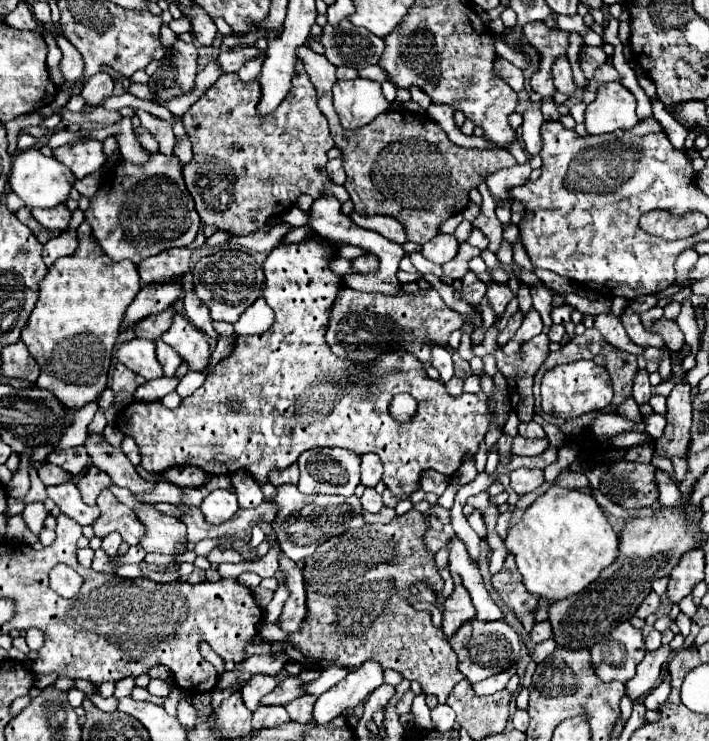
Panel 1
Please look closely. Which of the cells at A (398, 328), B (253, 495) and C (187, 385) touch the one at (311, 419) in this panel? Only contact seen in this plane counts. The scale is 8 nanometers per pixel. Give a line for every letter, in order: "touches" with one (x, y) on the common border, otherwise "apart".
A: touches (325, 331)
B: touches (249, 473)
C: touches (196, 389)

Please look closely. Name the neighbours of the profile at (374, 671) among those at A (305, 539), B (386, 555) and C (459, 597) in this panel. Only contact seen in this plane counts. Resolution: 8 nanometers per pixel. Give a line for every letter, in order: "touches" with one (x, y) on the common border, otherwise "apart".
A: apart
B: touches (376, 662)
C: apart

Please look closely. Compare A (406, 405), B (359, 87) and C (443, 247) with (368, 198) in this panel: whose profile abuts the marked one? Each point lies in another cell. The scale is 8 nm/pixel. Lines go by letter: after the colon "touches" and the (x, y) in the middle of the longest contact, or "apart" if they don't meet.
A: apart
B: touches (339, 118)
C: touches (430, 239)

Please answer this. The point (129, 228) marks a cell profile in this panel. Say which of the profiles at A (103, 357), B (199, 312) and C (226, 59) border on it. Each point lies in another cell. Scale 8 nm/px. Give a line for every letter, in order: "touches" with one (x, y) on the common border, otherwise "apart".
A: touches (102, 249)
B: apart
C: apart

